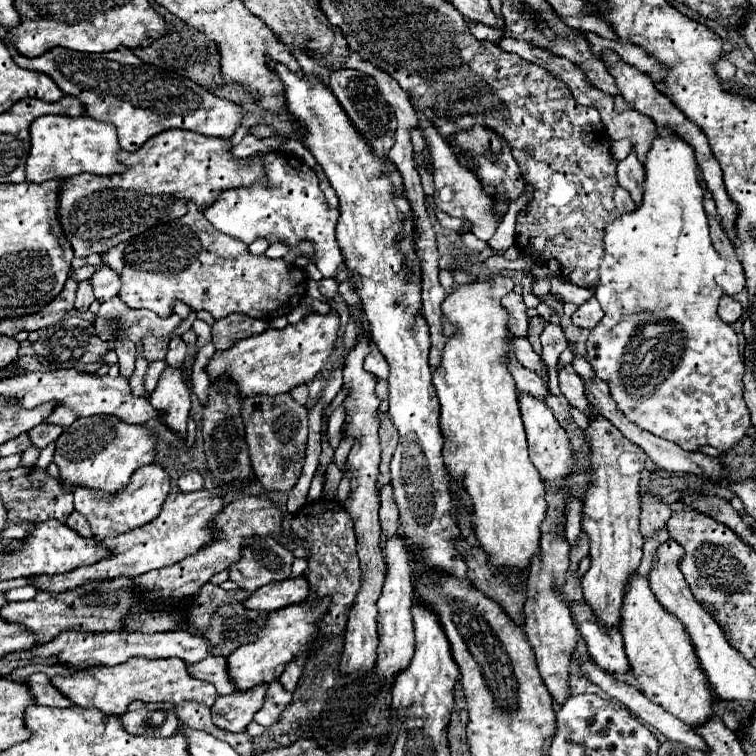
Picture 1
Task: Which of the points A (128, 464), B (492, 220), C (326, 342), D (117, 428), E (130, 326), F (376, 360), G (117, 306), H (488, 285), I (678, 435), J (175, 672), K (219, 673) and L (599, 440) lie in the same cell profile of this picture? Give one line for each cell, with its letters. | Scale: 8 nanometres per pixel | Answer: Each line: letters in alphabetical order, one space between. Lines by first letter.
A D
B
C
E G
F
H
I
J
K
L

